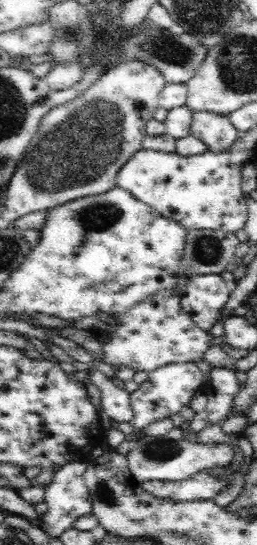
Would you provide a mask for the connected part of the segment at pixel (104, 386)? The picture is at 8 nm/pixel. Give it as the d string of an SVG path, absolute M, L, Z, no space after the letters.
M98 369L86 370L87 384L95 385L101 390L101 408L105 414L117 422L130 421L132 410L128 404L129 396L124 388L115 387L111 380Z

